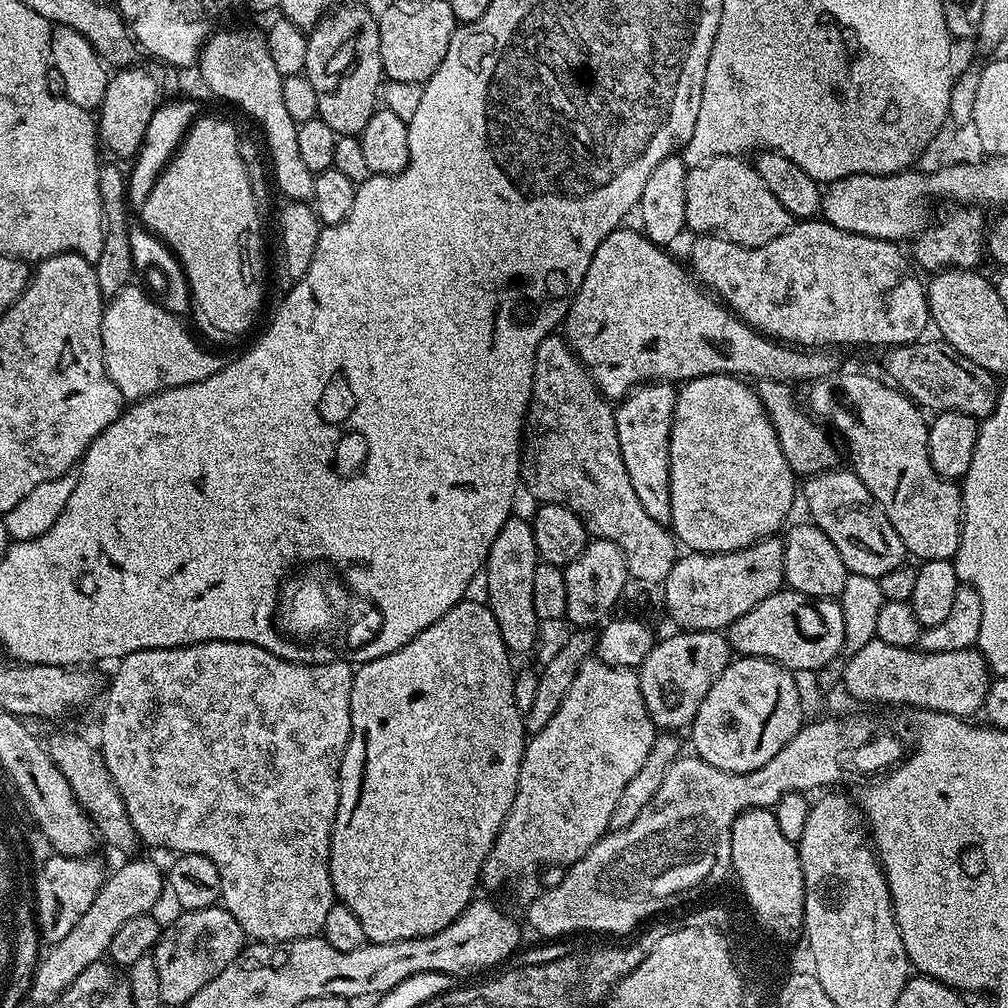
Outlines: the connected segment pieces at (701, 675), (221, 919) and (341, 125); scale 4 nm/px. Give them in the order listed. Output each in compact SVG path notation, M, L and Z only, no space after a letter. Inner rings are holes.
M680 630L675 633L677 636L668 636L665 640L657 639L653 643L650 654L640 663L638 675L640 678L640 689L642 698L646 704L646 710L650 718L656 723L660 730L687 729L692 720L698 714L698 706L702 706L702 698L710 694L710 686L726 670L726 666L732 663L734 653L728 644L728 637L723 631L719 632L690 632Z
M222 906L203 908L193 912L181 911L179 915L180 917L169 928L167 925L161 931L160 941L154 949L158 966L158 983L162 989L164 1004L168 1006L170 1004L187 1005L188 1000L194 998L194 994L198 994L198 990L202 990L202 986L206 986L210 978L218 978L218 974L222 974L222 970L226 970L226 966L230 966L230 962L234 962L234 958L246 946L242 926L238 926L238 922Z
M344 4L333 7L327 14L321 15L320 21L307 33L308 45L306 46L306 66L304 67L303 76L308 79L310 86L314 86L314 94L318 94L318 110L317 117L322 122L326 122L326 126L330 126L330 130L334 130L337 136L355 136L359 137L364 131L366 122L370 122L370 118L375 114L378 107L378 97L382 92L382 81L385 79L384 67L382 66L382 58L380 57L380 22L368 8L363 8L360 4Z

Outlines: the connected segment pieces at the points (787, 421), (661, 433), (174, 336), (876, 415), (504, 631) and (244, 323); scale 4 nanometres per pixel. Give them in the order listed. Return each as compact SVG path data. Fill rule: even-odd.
M757 380L754 387L774 426L774 434L778 434L778 446L782 446L782 454L786 454L786 462L793 474L800 478L807 478L837 467L836 448L832 445L833 437L829 429L823 423L813 419L802 404L802 409L800 409L800 404L796 401L795 394L792 393L791 383L778 380Z
M668 382L637 384L623 400L615 405L618 446L622 450L622 462L626 462L626 474L634 485L638 502L654 522L671 525L670 510L670 434L676 405L677 389Z
M130 283L113 297L102 318L104 365L125 401L144 400L171 388L202 382L219 372L222 360L207 352L180 325L181 317L168 312L163 303L156 301L155 304L143 287L136 287L135 283Z
M837 371L807 385L807 407L817 421L823 422L837 437L840 435L848 443L848 464L851 470L862 480L878 506L885 512L890 525L894 526L895 533L902 540L907 555L912 558L917 556L917 561L920 562L952 560L960 545L960 522L964 519L961 485L938 475L928 461L925 413L899 388L880 380L863 376L860 372Z
M519 514L509 516L502 530L498 530L498 538L494 538L494 546L490 546L482 581L488 587L487 606L498 622L504 644L514 654L529 653L536 644L539 620L534 614L534 570L540 563L531 523Z
M201 115L188 129L175 156L139 205L138 217L179 260L191 292L190 316L208 336L228 340L252 328L264 300L264 260L260 257L260 212L246 166L242 162L236 128L228 120Z

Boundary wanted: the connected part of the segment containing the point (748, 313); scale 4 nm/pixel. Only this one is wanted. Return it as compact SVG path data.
M813 218L810 220L802 220L796 223L793 223L792 227L787 228L785 232L779 236L778 238L774 238L774 242L770 242L766 246L762 246L761 248L743 248L741 244L735 244L734 242L730 242L726 238L722 238L721 236L714 236L711 234L700 234L695 237L696 241L692 244L692 268L691 271L694 273L695 279L699 281L701 285L709 293L715 294L731 311L735 312L737 316L740 317L744 323L749 324L751 328L756 329L757 332L764 333L765 336L779 340L789 346L799 346L801 349L804 350L824 350L827 349L829 346L836 346L832 344L884 344L883 346L895 346L898 344L914 344L917 340L921 339L925 335L924 332L927 328L930 328L930 317L928 314L928 294L925 288L925 285L922 283L920 284L920 280L918 277L912 273L913 265L910 263L909 257L905 255L903 256L902 253L899 252L897 245L893 243L891 240L879 240L878 238L866 238L862 234L850 234L846 230L838 230L833 226L833 224L829 224L827 220L823 218Z

